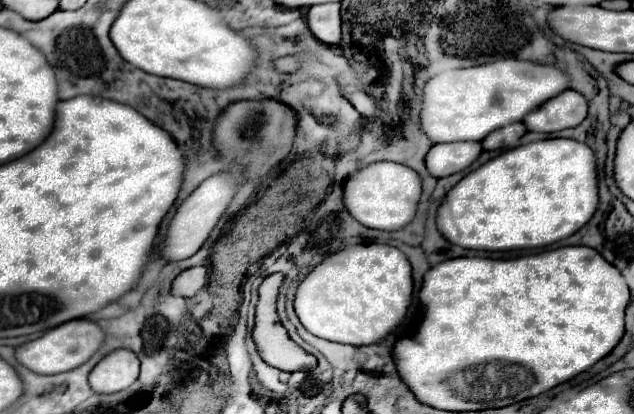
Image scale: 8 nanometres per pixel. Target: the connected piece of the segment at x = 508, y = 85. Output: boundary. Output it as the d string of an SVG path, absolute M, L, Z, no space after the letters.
M500 59L478 67L450 69L424 85L420 129L432 143L482 141L490 131L522 121L528 111L564 89L568 89L568 77L560 69L532 61Z

